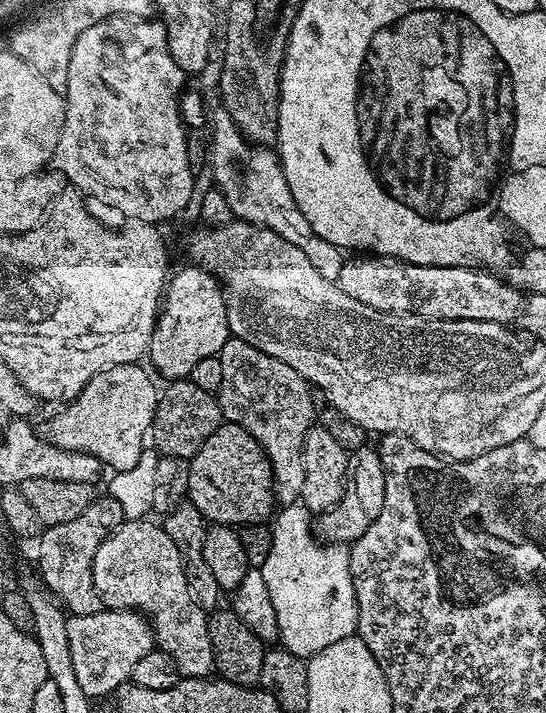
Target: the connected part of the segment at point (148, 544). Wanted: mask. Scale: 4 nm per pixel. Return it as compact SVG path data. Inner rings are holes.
M125 519L123 524L103 540L102 545L95 551L94 566L92 567L92 581L100 596L101 605L109 611L122 609L144 613L152 626L154 644L157 649L170 658L174 658L174 666L184 678L208 678L213 675L216 667L212 639L208 629L207 611L198 606L190 594L186 584L184 560L181 552L174 545L174 540L166 534L163 525L143 520Z

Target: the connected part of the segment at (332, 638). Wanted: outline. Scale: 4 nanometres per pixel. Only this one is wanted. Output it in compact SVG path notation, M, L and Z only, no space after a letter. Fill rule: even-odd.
M302 502L283 505L270 527L270 554L259 569L274 604L283 648L307 658L334 646L334 642L342 642L342 638L357 635L358 598L350 574L349 549L335 542L325 543L323 548L314 535L313 513Z

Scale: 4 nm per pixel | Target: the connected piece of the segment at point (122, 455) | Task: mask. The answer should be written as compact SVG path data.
M119 364L100 371L64 410L48 419L41 435L51 445L76 453L88 453L115 472L130 470L145 449L160 395L143 365Z

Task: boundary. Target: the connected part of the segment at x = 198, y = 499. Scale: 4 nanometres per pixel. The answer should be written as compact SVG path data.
M222 423L220 428L214 430L212 435L206 438L201 449L188 460L188 469L190 470L190 482L187 499L200 512L201 517L213 525L263 524L273 515L277 507L272 464L265 456L262 445L246 430L242 430L242 426Z

